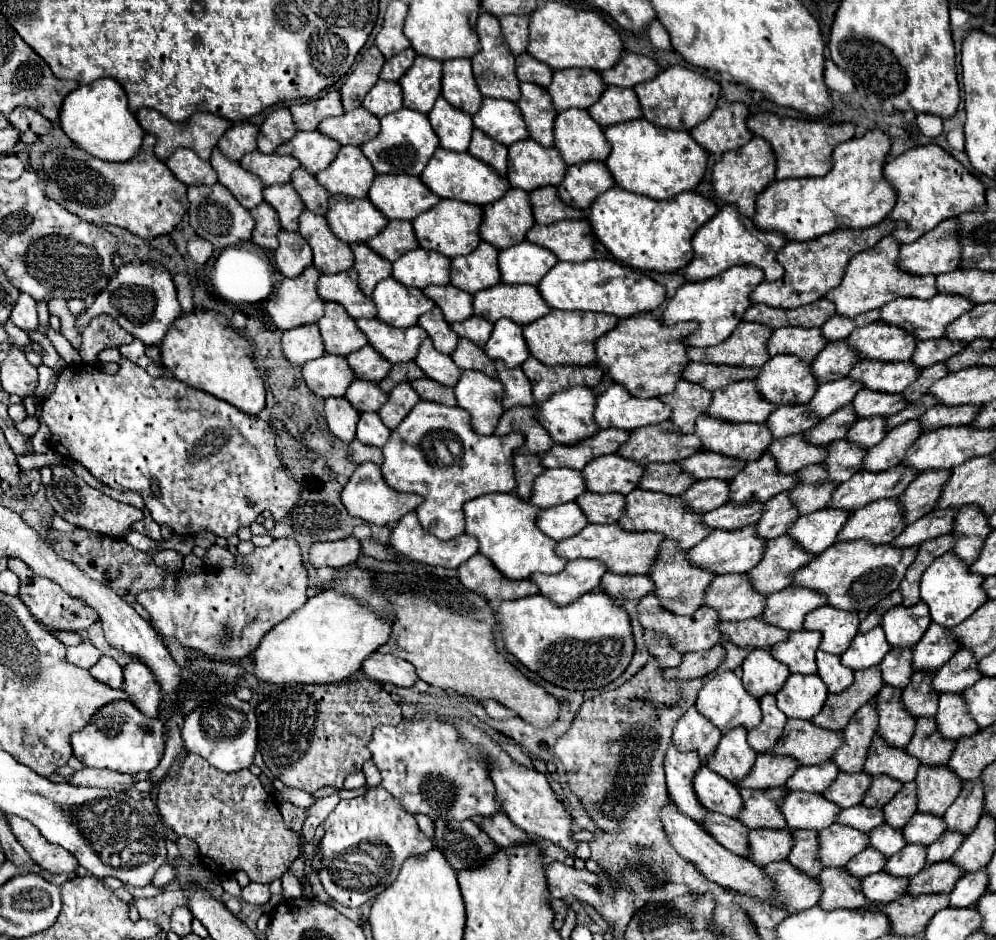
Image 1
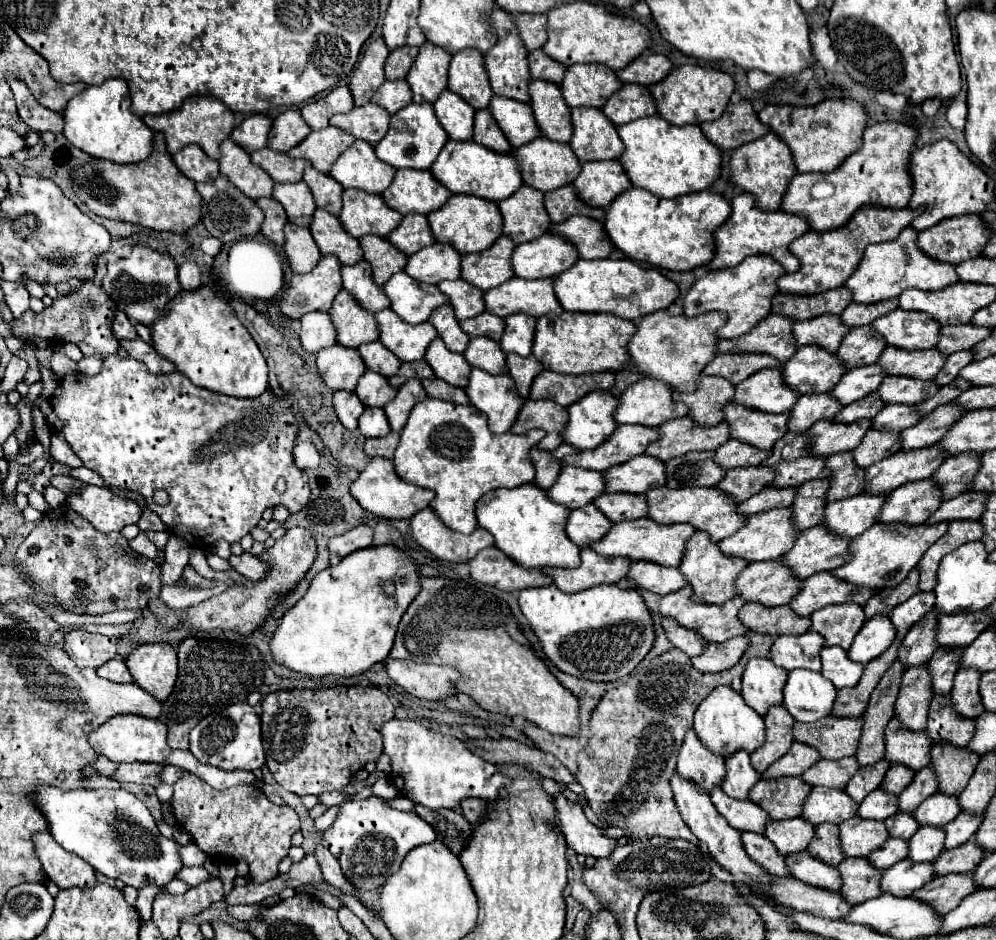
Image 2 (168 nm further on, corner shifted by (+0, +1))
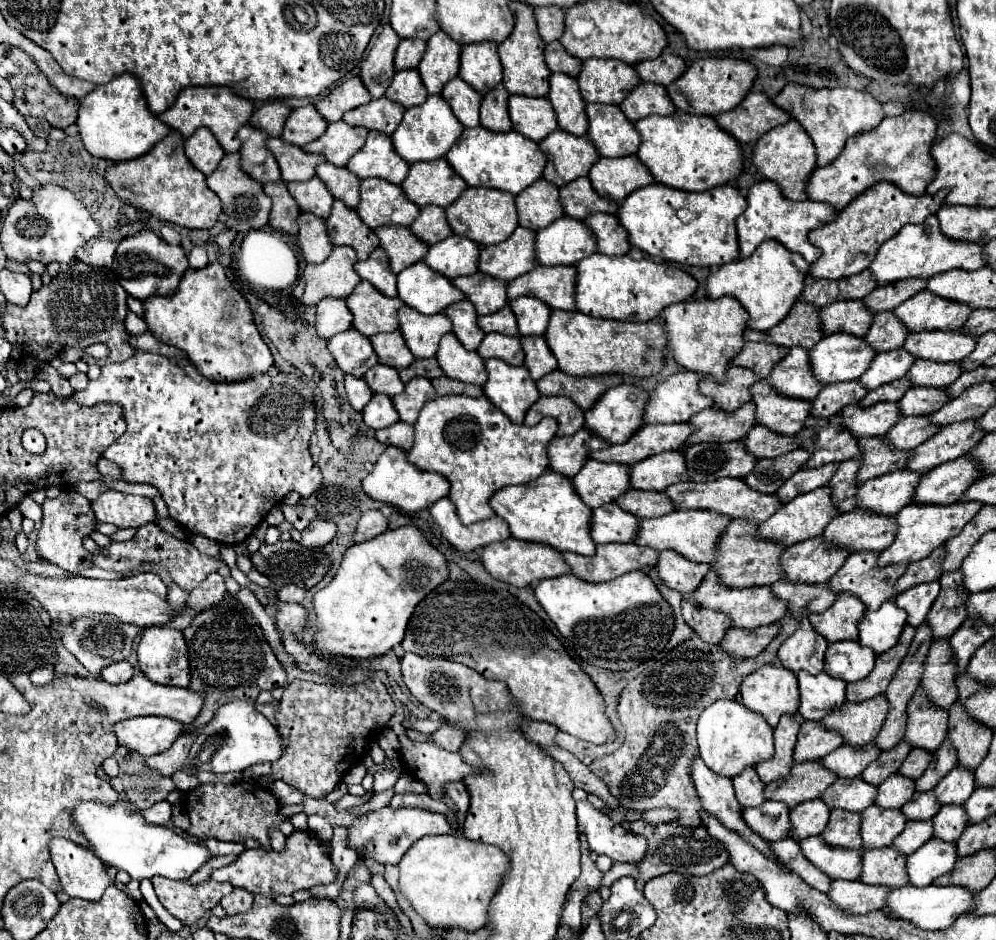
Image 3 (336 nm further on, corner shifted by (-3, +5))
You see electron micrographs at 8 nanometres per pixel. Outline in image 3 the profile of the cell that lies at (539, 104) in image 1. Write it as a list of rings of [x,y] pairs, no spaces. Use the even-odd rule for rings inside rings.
[[[552,73],[548,99],[554,105],[560,129],[572,135],[586,135],[588,131],[588,117],[584,115],[586,101],[580,95],[576,77],[564,73]]]

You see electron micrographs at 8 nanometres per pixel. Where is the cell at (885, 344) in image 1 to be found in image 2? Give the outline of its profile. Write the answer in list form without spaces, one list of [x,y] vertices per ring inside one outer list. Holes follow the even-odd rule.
[[[899,309],[875,319],[871,327],[885,339],[887,345],[905,351],[935,347],[941,329],[935,319],[929,319],[929,315]]]

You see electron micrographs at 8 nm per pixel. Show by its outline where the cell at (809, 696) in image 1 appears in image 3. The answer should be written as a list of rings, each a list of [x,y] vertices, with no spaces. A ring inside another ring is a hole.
[[[798,671],[800,683],[800,709],[802,719],[820,721],[828,711],[840,707],[846,701],[846,683],[834,679],[828,673],[810,675],[808,671]]]

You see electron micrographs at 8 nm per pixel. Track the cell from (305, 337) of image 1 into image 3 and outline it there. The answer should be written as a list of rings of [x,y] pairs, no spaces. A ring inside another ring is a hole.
[[[322,299],[316,311],[316,331],[320,337],[330,339],[336,333],[342,333],[352,327],[352,313],[342,299]]]

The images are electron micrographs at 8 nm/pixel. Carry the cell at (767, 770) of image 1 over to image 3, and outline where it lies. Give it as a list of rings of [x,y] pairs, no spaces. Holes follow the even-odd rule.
[[[800,721],[800,733],[798,743],[794,751],[794,761],[814,761],[824,759],[824,755],[832,753],[836,747],[842,745],[844,739],[836,735],[836,731],[828,731],[820,721]]]

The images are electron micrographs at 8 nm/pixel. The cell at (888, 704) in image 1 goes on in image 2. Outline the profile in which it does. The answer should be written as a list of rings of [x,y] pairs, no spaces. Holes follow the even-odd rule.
[[[911,667],[901,677],[899,695],[895,701],[895,719],[909,731],[925,731],[927,711],[933,699],[927,667]]]

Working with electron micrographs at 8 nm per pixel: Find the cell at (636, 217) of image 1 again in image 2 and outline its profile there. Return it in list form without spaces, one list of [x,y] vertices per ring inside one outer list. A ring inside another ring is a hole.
[[[629,187],[621,195],[617,195],[617,199],[613,199],[613,203],[605,209],[603,227],[605,227],[607,235],[611,237],[613,245],[619,251],[623,251],[625,257],[639,261],[639,263],[653,265],[653,267],[669,269],[669,271],[691,271],[691,269],[707,265],[711,261],[713,251],[715,251],[713,231],[729,217],[729,213],[731,213],[731,205],[721,195],[711,193],[711,191],[687,193],[677,199],[661,199],[661,197],[651,195],[645,189]]]

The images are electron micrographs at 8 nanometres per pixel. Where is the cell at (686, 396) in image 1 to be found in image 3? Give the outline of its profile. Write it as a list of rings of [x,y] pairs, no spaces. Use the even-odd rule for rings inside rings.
[[[730,367],[726,383],[712,381],[712,377],[702,377],[700,391],[704,395],[710,395],[716,401],[718,409],[736,411],[752,399],[750,387],[756,381],[760,381],[760,377],[754,371],[748,371],[744,367]]]

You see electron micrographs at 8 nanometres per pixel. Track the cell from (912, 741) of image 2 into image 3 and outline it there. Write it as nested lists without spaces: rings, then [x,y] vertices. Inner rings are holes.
[[[916,691],[908,705],[908,727],[904,741],[912,743],[912,747],[936,751],[946,735],[948,711],[936,711],[936,707],[928,707],[928,703],[924,703],[924,695]]]

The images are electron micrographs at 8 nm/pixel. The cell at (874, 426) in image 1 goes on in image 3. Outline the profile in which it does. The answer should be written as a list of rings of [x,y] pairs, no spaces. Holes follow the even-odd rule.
[[[912,387],[898,401],[902,415],[930,415],[950,401],[948,389],[942,387]]]

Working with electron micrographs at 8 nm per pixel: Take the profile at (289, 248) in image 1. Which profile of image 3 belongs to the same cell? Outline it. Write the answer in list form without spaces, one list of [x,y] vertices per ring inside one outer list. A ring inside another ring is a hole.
[[[302,213],[298,225],[298,247],[306,263],[322,263],[334,249],[326,231],[326,221],[312,213]]]

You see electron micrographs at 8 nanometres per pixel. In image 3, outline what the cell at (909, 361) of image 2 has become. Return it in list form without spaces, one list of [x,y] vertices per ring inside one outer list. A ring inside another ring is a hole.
[[[920,331],[920,335],[908,335],[904,349],[918,359],[932,361],[960,361],[976,349],[976,339],[958,331]]]

